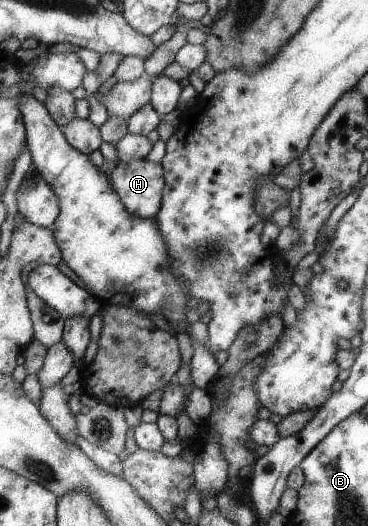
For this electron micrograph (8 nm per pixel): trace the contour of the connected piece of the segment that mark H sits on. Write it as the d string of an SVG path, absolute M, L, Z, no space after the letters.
M145 158L129 162L116 162L107 174L107 180L119 196L125 210L139 218L153 218L161 205L163 169L159 162L147 162Z

